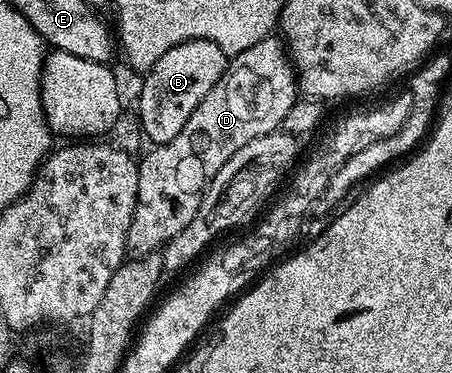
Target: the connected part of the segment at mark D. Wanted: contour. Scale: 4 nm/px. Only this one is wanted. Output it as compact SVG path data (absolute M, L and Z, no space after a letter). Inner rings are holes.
M270 35L231 58L210 95L186 119L182 131L170 143L149 148L149 153L139 158L138 195L128 232L128 249L136 255L163 250L198 215L204 192L214 175L222 171L226 159L246 147L246 143L277 132L284 124L286 111L294 107L297 99L296 71L279 36Z

